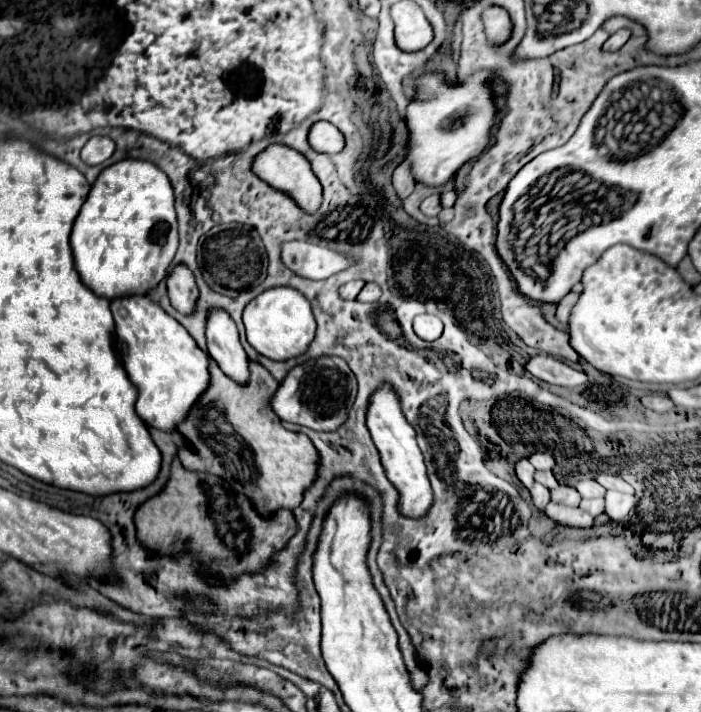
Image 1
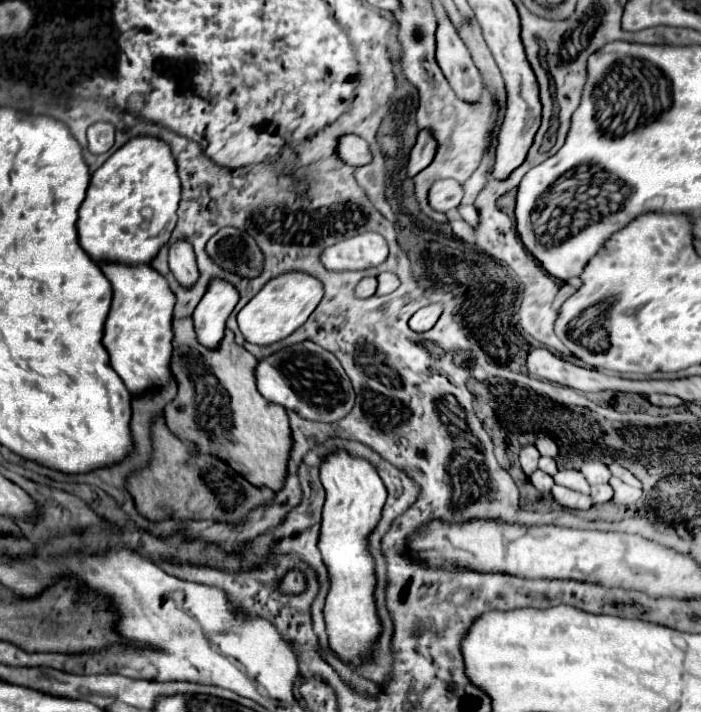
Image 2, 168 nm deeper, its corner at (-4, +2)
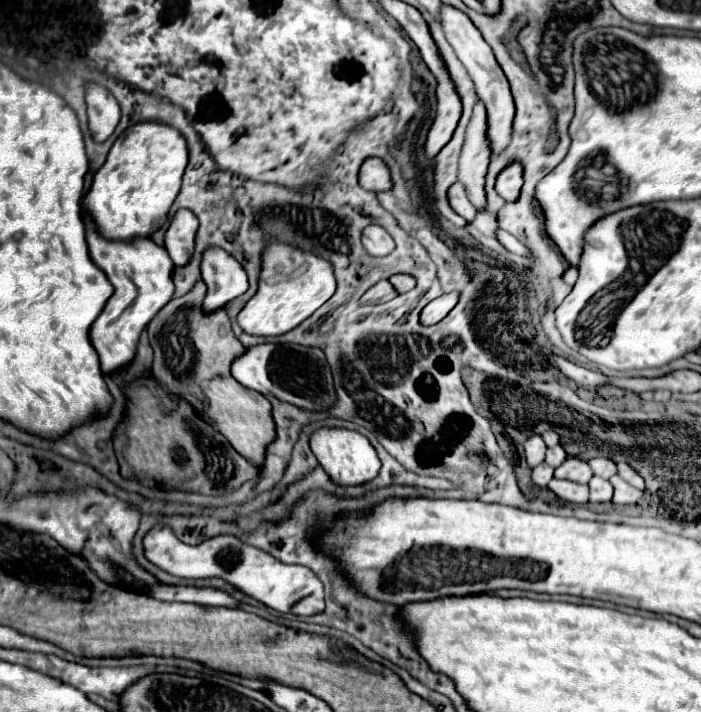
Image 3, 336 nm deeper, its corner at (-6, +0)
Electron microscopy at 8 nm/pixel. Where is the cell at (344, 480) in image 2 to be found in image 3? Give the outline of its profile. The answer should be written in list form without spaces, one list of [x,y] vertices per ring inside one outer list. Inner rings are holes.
[[[319,429],[311,435],[311,451],[315,453],[317,461],[325,469],[325,473],[331,477],[331,481],[339,487],[355,487],[365,485],[371,479],[375,479],[381,471],[381,461],[367,441],[365,435],[349,429]]]

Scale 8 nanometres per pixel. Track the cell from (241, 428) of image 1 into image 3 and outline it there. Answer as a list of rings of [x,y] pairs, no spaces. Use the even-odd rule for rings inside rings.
[[[225,309],[211,317],[155,317],[149,325],[149,343],[155,351],[151,369],[155,381],[167,393],[191,403],[201,419],[217,429],[239,455],[261,469],[267,447],[277,437],[271,403],[265,395],[239,385],[231,375],[231,363],[245,353],[245,347],[233,335]]]

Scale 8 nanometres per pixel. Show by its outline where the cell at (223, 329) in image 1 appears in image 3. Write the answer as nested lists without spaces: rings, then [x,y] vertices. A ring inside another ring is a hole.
[[[207,249],[201,263],[201,275],[207,285],[203,313],[215,313],[219,307],[237,299],[249,289],[245,269],[223,249]]]

